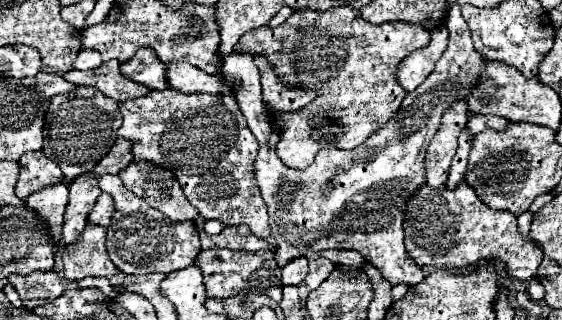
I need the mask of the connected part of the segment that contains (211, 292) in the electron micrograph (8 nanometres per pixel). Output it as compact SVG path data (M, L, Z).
M209 249L200 251L200 255L194 261L202 275L204 275L204 287L206 297L236 297L242 293L262 293L268 295L274 301L282 299L282 281L280 281L280 267L274 261L272 251L232 251L232 249Z

